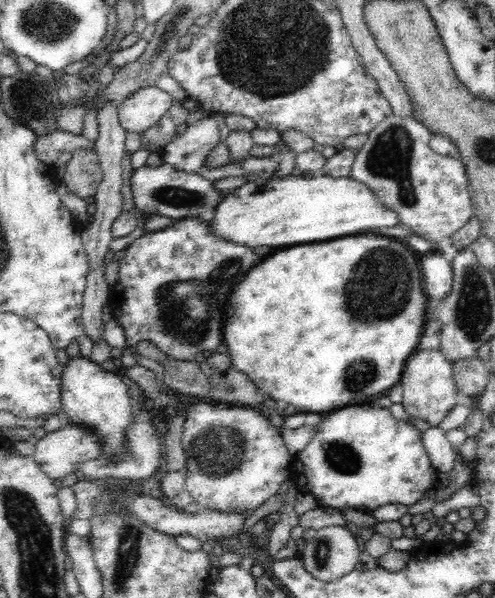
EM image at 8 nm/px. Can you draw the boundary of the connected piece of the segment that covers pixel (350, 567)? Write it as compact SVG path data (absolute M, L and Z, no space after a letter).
M328 525L318 529L315 535L305 540L304 549L299 553L303 566L319 580L331 581L355 570L359 561L359 545L355 535L345 526Z

